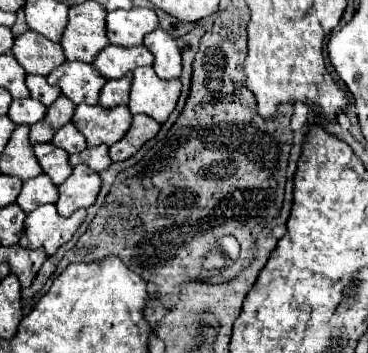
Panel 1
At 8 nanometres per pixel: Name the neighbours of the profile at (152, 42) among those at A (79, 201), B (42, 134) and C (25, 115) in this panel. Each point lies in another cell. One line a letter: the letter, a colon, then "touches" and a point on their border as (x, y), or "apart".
A: apart
B: apart
C: apart

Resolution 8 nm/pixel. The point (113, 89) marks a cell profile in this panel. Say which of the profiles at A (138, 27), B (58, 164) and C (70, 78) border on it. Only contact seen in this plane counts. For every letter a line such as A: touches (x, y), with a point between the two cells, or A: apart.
A: apart
B: apart
C: touches (100, 91)

